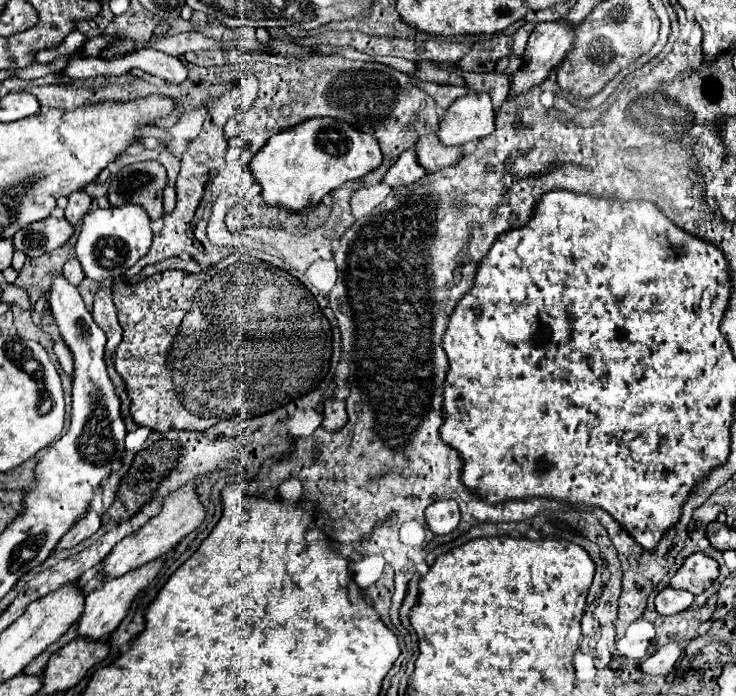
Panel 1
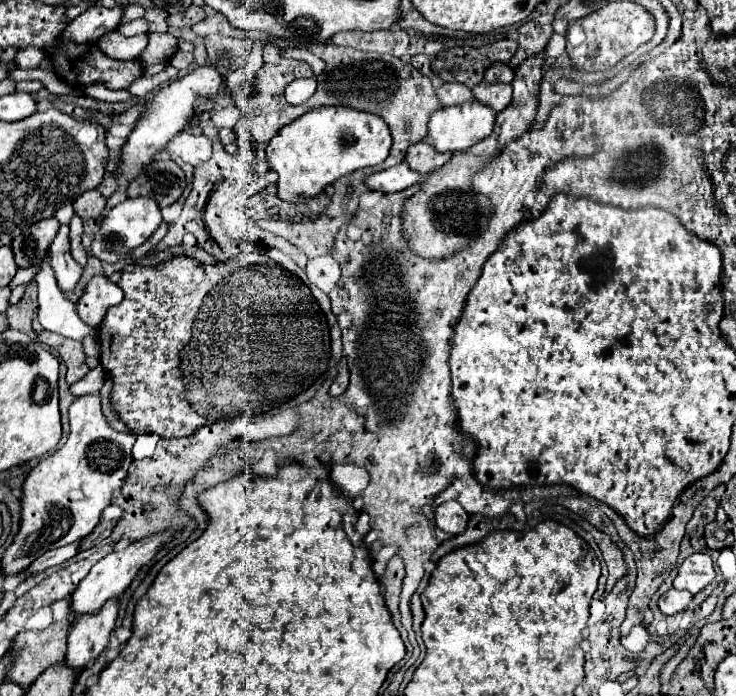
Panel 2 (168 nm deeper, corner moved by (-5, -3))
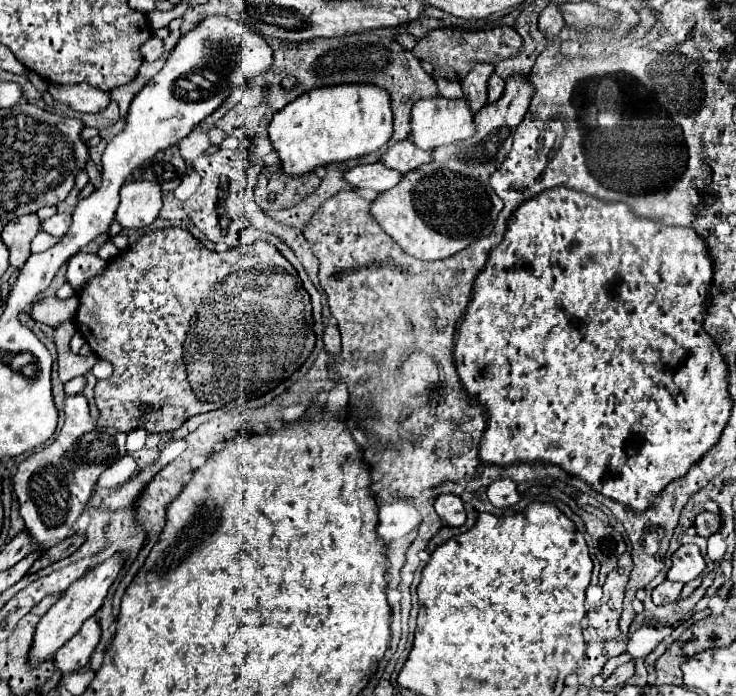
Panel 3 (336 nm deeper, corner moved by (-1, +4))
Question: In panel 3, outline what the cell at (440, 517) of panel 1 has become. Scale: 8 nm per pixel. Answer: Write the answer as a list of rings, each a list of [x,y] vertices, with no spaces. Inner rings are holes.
[[[439,495],[435,499],[435,511],[447,527],[461,527],[467,519],[463,501],[457,495]]]

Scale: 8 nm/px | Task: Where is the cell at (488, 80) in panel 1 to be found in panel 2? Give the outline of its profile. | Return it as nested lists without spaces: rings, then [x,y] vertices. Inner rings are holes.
[[[477,84],[473,94],[479,102],[489,104],[495,112],[501,112],[511,102],[511,86],[509,84]]]

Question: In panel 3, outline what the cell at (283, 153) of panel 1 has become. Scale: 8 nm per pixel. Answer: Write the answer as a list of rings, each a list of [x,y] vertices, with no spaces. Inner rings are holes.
[[[339,85],[313,89],[273,115],[269,141],[279,153],[283,173],[301,177],[319,165],[343,163],[379,151],[393,133],[389,95],[373,85]]]

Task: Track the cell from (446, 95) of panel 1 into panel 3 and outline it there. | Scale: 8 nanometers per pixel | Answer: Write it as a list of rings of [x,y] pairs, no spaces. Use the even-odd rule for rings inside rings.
[[[437,79],[437,87],[439,87],[439,93],[447,99],[459,99],[463,95],[463,89],[461,89],[461,83],[457,81],[447,81],[447,79]]]

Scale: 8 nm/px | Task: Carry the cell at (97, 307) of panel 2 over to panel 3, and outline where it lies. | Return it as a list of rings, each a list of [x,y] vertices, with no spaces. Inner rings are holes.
[[[79,251],[77,255],[73,255],[67,261],[67,281],[73,287],[73,291],[79,293],[87,285],[87,281],[101,275],[105,271],[105,267],[107,267],[105,259]]]

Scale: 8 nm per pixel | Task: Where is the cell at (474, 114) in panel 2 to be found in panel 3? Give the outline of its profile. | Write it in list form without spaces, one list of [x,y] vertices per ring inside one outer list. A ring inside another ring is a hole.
[[[433,97],[421,99],[413,105],[411,111],[411,139],[419,149],[435,149],[439,145],[451,145],[463,139],[473,137],[477,131],[475,113],[469,109],[469,103],[463,99],[447,99],[447,97]]]

